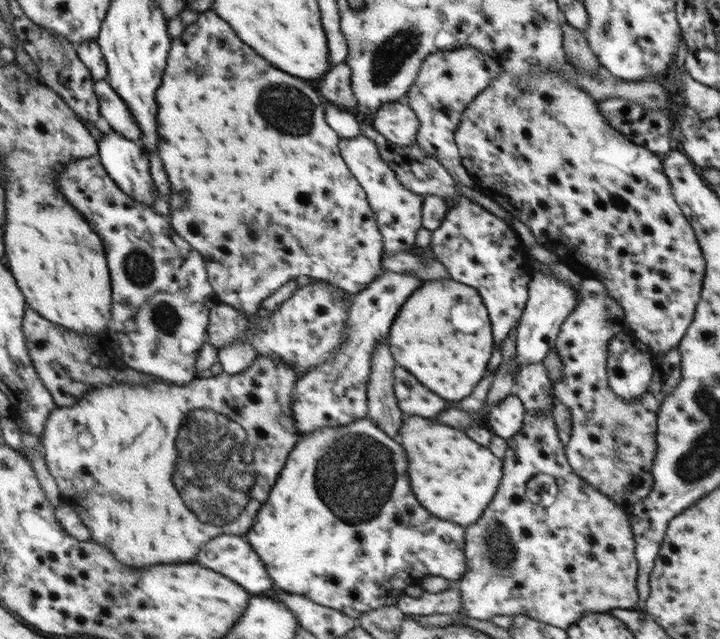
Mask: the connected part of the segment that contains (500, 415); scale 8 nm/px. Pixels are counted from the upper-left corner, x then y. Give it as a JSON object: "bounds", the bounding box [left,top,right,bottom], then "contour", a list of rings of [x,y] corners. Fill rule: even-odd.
{"bounds":[485,393,526,440],"contour":[[[514,393],[499,402],[500,404],[494,404],[490,412],[485,414],[485,421],[494,431],[493,435],[507,440],[522,430],[526,410],[522,401]]]}

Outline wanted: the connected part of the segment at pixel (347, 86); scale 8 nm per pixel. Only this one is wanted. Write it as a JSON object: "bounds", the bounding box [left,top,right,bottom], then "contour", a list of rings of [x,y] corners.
{"bounds":[319,63,359,109],"contour":[[[345,63],[331,67],[319,84],[321,95],[344,109],[356,107],[359,100],[353,93],[351,74],[352,69]]]}

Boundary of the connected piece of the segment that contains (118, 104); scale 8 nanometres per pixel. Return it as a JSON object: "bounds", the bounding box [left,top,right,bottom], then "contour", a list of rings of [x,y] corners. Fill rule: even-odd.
{"bounds":[95,80,143,141],"contour":[[[99,80],[95,83],[95,91],[101,100],[101,114],[110,122],[110,125],[123,133],[130,140],[142,141],[143,127],[136,120],[131,105],[116,92],[110,80]]]}

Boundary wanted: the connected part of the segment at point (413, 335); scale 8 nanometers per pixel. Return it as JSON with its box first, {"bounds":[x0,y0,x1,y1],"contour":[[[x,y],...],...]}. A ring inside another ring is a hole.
{"bounds":[390,277,494,400],"contour":[[[450,277],[424,281],[422,286],[412,300],[406,300],[404,312],[400,312],[396,328],[392,328],[390,350],[393,359],[414,376],[420,376],[420,380],[424,380],[432,392],[444,396],[444,400],[462,400],[470,396],[484,378],[494,350],[487,305],[477,289]]]}

